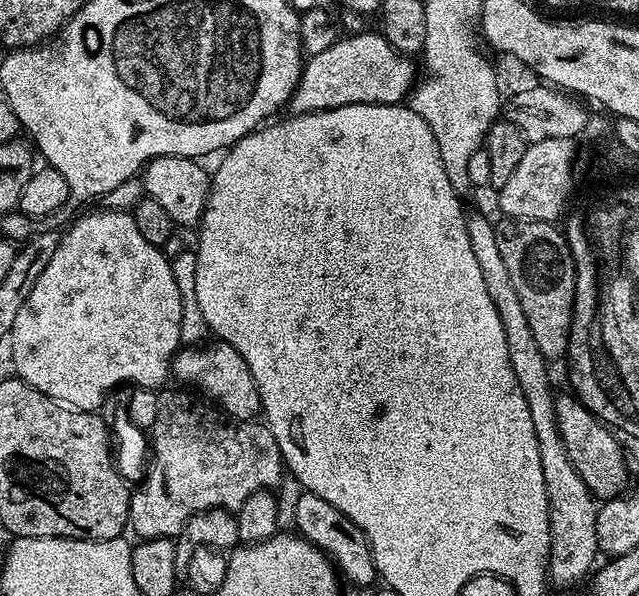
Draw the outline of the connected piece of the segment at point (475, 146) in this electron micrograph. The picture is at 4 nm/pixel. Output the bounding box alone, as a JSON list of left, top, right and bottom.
[407,21,503,195]

